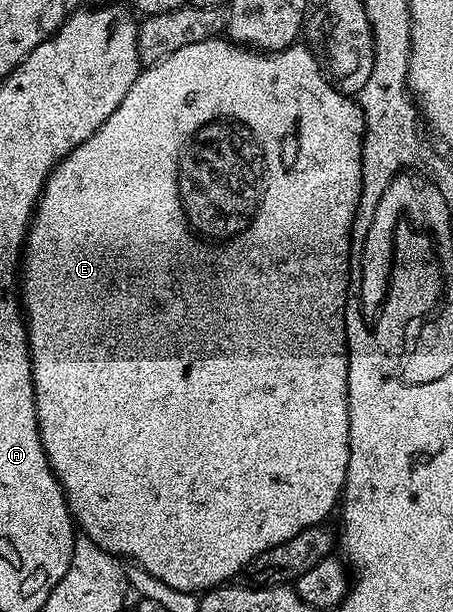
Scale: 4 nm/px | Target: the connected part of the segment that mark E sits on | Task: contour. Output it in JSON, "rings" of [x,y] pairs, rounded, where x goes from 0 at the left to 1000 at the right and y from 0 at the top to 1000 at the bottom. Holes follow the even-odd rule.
{"rings":[[[470,64],[470,65],[466,65],[466,67],[448,67],[448,69],[446,69],[446,70],[419,70],[419,72],[417,72],[417,74],[413,74],[413,75],[411,75],[411,77],[393,77],[393,83],[384,83],[384,85],[382,85],[382,87],[377,87],[377,88],[375,88],[375,92],[373,92],[373,93],[360,93],[360,96],[355,96],[355,100],[351,100],[351,101],[349,101],[349,105],[347,105],[347,106],[331,106],[331,108],[325,108],[325,109],[318,109],[318,111],[311,111],[311,116],[309,116],[309,121],[307,121],[307,123],[305,123],[305,124],[302,124],[302,126],[300,126],[300,127],[298,127],[298,129],[296,129],[296,142],[287,142],[287,149],[278,149],[278,162],[269,162],[269,168],[260,168],[260,181],[252,181],[252,188],[243,188],[243,194],[234,194],[234,201],[225,201],[225,208],[216,208],[216,214],[214,214],[214,216],[212,216],[212,217],[210,217],[210,219],[208,219],[208,221],[199,221],[199,227],[190,227],[190,234],[181,234],[181,235],[179,235],[179,237],[174,237],[174,239],[172,239],[172,240],[168,240],[168,242],[166,242],[166,243],[163,243],[163,247],[155,247],[155,253],[146,253],[146,260],[137,260],[137,261],[135,261],[135,263],[130,263],[130,266],[126,266],[126,270],[124,270],[124,273],[121,273],[121,276],[117,276],[117,278],[115,278],[115,283],[113,283],[113,284],[110,284],[110,286],[108,286],[108,288],[106,288],[106,297],[104,297],[104,299],[102,299],[102,301],[97,301],[97,310],[95,310],[95,312],[93,312],[93,319],[91,319],[91,320],[88,320],[88,328],[86,328],[86,332],[84,332],[84,333],[79,333],[79,346],[77,346],[77,348],[73,348],[73,351],[71,351],[71,364],[68,364],[68,368],[64,368],[64,369],[62,369],[62,387],[60,387],[60,389],[57,389],[57,391],[55,391],[55,392],[53,392],[53,410],[51,410],[51,415],[49,415],[49,451],[46,451],[46,453],[44,453],[44,454],[42,454],[42,462],[44,462],[44,484],[46,484],[46,487],[49,487],[49,503],[51,503],[51,507],[53,507],[53,521],[55,521],[55,526],[57,526],[57,529],[60,529],[60,534],[62,534],[62,572],[64,572],[64,574],[66,574],[66,580],[68,580],[68,582],[71,582],[71,624],[73,624],[73,626],[75,626],[75,652],[77,652],[77,654],[79,654],[79,683],[82,683],[82,685],[84,685],[84,704],[86,704],[86,706],[88,706],[88,716],[91,716],[91,717],[93,717],[93,730],[95,730],[95,732],[97,732],[97,735],[99,735],[99,737],[102,737],[102,750],[104,750],[104,752],[106,752],[106,755],[108,755],[108,757],[110,757],[110,763],[113,763],[113,765],[115,765],[115,768],[117,768],[117,770],[119,770],[119,776],[121,776],[121,778],[124,778],[124,781],[126,781],[126,783],[128,783],[128,789],[130,789],[130,791],[132,791],[132,794],[135,794],[135,796],[137,796],[137,802],[139,802],[139,804],[141,804],[141,812],[143,812],[143,814],[146,814],[146,815],[148,815],[148,819],[150,819],[150,833],[152,833],[152,835],[157,835],[157,838],[159,838],[159,848],[161,848],[161,853],[166,853],[166,856],[168,856],[168,858],[170,858],[170,859],[172,859],[172,864],[174,864],[174,869],[177,869],[177,871],[179,871],[179,873],[183,873],[183,876],[188,876],[188,877],[194,877],[194,879],[199,879],[199,882],[205,882],[205,884],[208,884],[208,887],[210,887],[210,889],[214,889],[214,891],[216,891],[216,894],[221,894],[221,895],[225,895],[225,897],[230,897],[230,899],[234,899],[234,900],[236,900],[236,902],[238,902],[238,904],[249,904],[249,905],[254,905],[254,907],[256,907],[256,908],[258,908],[258,910],[263,910],[263,912],[267,912],[267,913],[280,913],[280,910],[285,910],[285,913],[287,913],[287,917],[285,917],[285,918],[291,918],[291,920],[298,920],[298,922],[300,922],[300,923],[302,923],[302,925],[309,925],[309,926],[311,926],[311,928],[316,928],[316,930],[318,930],[318,931],[320,931],[320,933],[322,933],[322,935],[329,935],[329,936],[331,936],[331,940],[336,940],[336,941],[338,941],[338,943],[340,943],[340,944],[342,944],[342,946],[349,946],[349,948],[355,948],[355,949],[358,949],[358,953],[366,953],[366,954],[373,954],[373,956],[375,956],[375,959],[380,959],[380,961],[389,961],[389,962],[391,962],[391,964],[393,964],[393,966],[402,966],[402,967],[415,967],[415,969],[424,969],[424,971],[430,971],[430,972],[433,972],[433,971],[439,971],[439,969],[442,969],[442,967],[444,967],[444,966],[457,966],[457,964],[468,964],[468,962],[472,962],[472,961],[475,961],[475,959],[479,959],[479,958],[492,958],[492,956],[494,956],[494,954],[497,954],[497,953],[503,953],[503,951],[510,951],[510,949],[512,949],[512,948],[514,948],[514,944],[512,944],[512,941],[517,941],[517,940],[519,940],[519,936],[521,936],[521,941],[523,941],[523,938],[528,938],[528,936],[530,936],[530,935],[532,935],[532,931],[536,931],[536,928],[539,928],[539,923],[543,923],[543,922],[547,922],[547,920],[552,920],[552,917],[554,917],[554,915],[556,915],[556,913],[561,913],[561,912],[563,912],[563,910],[565,910],[565,908],[570,908],[570,905],[572,905],[572,904],[574,904],[574,902],[583,902],[583,900],[587,900],[587,897],[589,897],[589,895],[600,895],[600,894],[605,894],[605,892],[607,892],[607,891],[609,891],[609,889],[618,889],[618,887],[631,887],[631,884],[634,884],[634,882],[636,882],[636,881],[640,881],[640,879],[642,879],[642,877],[645,877],[645,876],[649,876],[649,874],[658,874],[658,871],[660,871],[660,869],[667,869],[667,868],[669,868],[669,864],[675,864],[675,863],[684,863],[684,861],[687,861],[687,859],[689,859],[689,858],[702,858],[702,856],[709,856],[709,855],[715,855],[715,853],[722,853],[722,851],[724,851],[724,848],[722,848],[722,845],[724,845],[724,837],[728,837],[728,835],[731,835],[731,832],[733,832],[733,830],[735,830],[735,832],[733,832],[733,837],[735,837],[735,833],[740,833],[740,832],[742,832],[742,830],[744,830],[744,825],[746,825],[746,820],[748,820],[748,819],[751,819],[751,817],[753,817],[753,812],[755,812],[755,807],[757,807],[757,802],[759,802],[759,788],[762,788],[762,786],[766,786],[766,783],[768,783],[768,706],[770,706],[770,704],[773,704],[773,691],[770,691],[770,690],[768,690],[768,536],[766,536],[766,534],[764,534],[764,521],[762,521],[762,520],[759,520],[759,510],[762,510],[762,508],[764,508],[764,495],[766,495],[766,493],[768,493],[768,464],[770,464],[770,462],[773,462],[773,443],[770,443],[770,441],[768,441],[768,413],[770,413],[770,412],[773,412],[773,410],[775,410],[775,407],[777,407],[777,382],[775,382],[775,379],[777,379],[777,366],[779,366],[779,364],[781,364],[781,351],[784,351],[784,350],[786,350],[786,340],[788,340],[788,338],[790,338],[790,332],[792,332],[792,330],[795,330],[795,320],[797,320],[797,319],[799,319],[799,234],[801,234],[801,232],[804,232],[804,190],[801,190],[801,188],[799,188],[799,181],[797,181],[797,180],[795,180],[795,167],[792,167],[792,163],[786,163],[786,162],[779,162],[779,160],[777,160],[777,158],[775,158],[775,157],[770,157],[770,154],[764,154],[764,152],[757,152],[757,150],[755,150],[755,149],[753,149],[753,145],[744,145],[744,144],[742,144],[742,141],[740,141],[740,139],[735,139],[735,137],[733,137],[733,134],[731,134],[731,131],[726,131],[726,127],[724,127],[724,126],[722,126],[722,124],[720,124],[720,121],[717,121],[717,118],[715,118],[715,114],[713,114],[713,111],[711,111],[711,106],[709,106],[709,101],[706,101],[706,100],[704,100],[704,98],[702,98],[702,95],[700,95],[700,92],[698,92],[698,88],[695,88],[695,85],[691,85],[691,82],[689,82],[689,80],[687,80],[687,78],[682,78],[682,75],[680,75],[680,74],[678,74],[678,72],[671,72],[671,70],[651,70],[651,72],[645,72],[645,74],[642,74],[642,75],[638,75],[638,78],[636,78],[636,80],[627,80],[627,82],[614,82],[614,83],[609,83],[609,85],[576,85],[576,83],[567,83],[567,82],[565,82],[565,80],[561,80],[561,78],[550,78],[550,77],[532,77],[532,75],[530,75],[530,74],[525,74],[525,72],[519,72],[519,70],[514,70],[514,69],[512,69],[512,67],[510,67],[510,65],[503,65],[503,64]],[[521,819],[530,819],[530,825],[539,825],[539,838],[530,838],[530,825],[521,825]],[[521,838],[530,838],[530,845],[521,845]]]}

